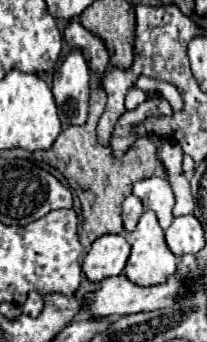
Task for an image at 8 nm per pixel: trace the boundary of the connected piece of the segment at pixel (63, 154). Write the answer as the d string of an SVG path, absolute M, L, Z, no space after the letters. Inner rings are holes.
M102 89L90 91L90 113L88 121L78 127L64 129L54 145L42 153L44 161L52 167L56 167L70 183L70 187L76 191L80 203L82 203L82 233L80 243L88 249L98 237L106 233L122 233L124 230L122 214L122 203L126 195L132 193L134 181L142 181L146 177L152 177L158 167L156 159L156 147L142 139L138 141L122 159L114 159L110 155L110 149L100 145L96 141L96 123L104 111L106 105L106 93Z

